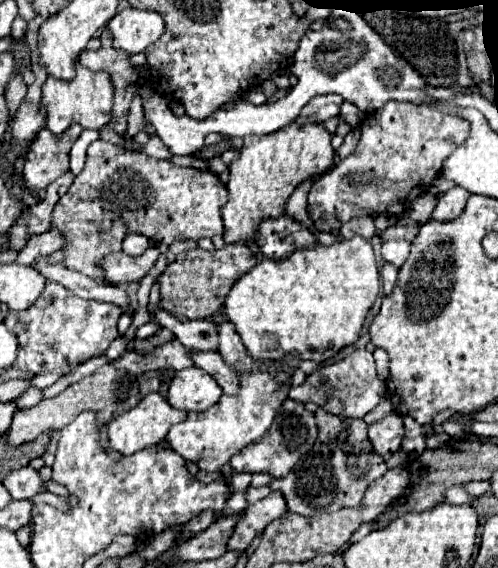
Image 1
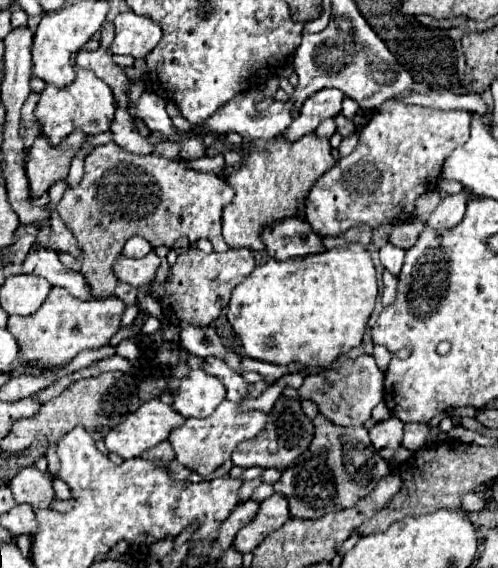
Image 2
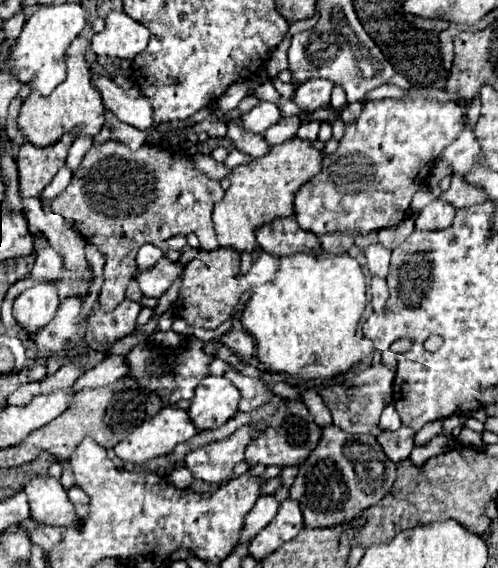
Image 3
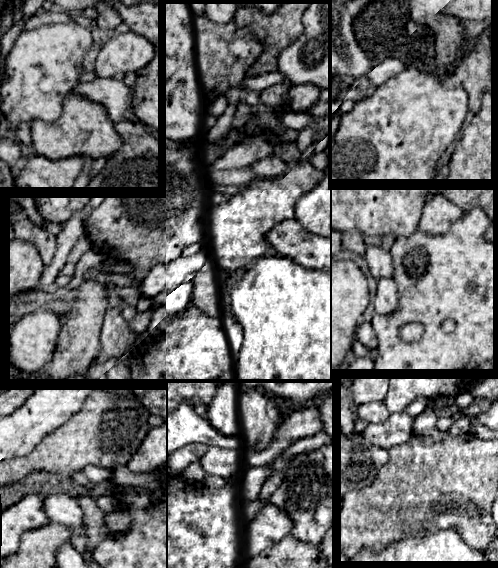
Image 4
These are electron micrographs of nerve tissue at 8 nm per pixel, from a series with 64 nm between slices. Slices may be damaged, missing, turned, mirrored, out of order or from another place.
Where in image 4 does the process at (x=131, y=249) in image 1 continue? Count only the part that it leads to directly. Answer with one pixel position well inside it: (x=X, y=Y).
(x=158, y=279)

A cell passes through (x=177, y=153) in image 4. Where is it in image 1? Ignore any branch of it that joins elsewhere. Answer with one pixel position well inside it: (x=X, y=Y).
(x=167, y=203)

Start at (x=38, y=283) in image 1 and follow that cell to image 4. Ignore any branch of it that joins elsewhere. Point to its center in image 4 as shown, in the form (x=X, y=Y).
(x=35, y=336)

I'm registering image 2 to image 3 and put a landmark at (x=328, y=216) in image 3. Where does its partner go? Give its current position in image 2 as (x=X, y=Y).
(x=339, y=220)

